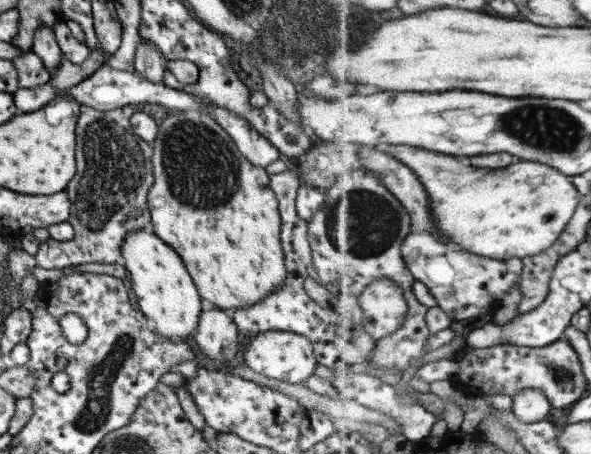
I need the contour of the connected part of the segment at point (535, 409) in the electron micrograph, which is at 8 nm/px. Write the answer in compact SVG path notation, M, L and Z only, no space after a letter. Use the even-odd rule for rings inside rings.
M521 389L513 396L513 413L523 423L539 423L551 415L553 409L549 398L541 389Z

